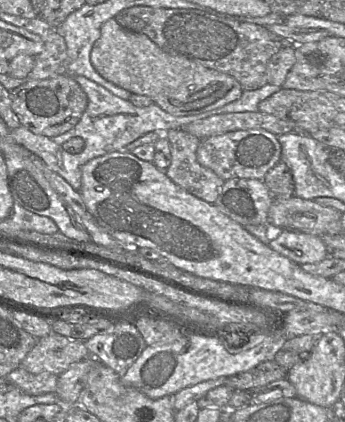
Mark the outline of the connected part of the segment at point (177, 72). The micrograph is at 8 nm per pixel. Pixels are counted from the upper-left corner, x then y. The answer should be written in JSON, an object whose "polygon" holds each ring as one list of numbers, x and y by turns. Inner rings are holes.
{"polygon":[[109,19,101,26,90,61,97,73,108,82,131,94,147,96,165,112,178,117,220,108,238,100,244,91,232,76,183,56,164,52,147,36,124,29,115,19]]}

